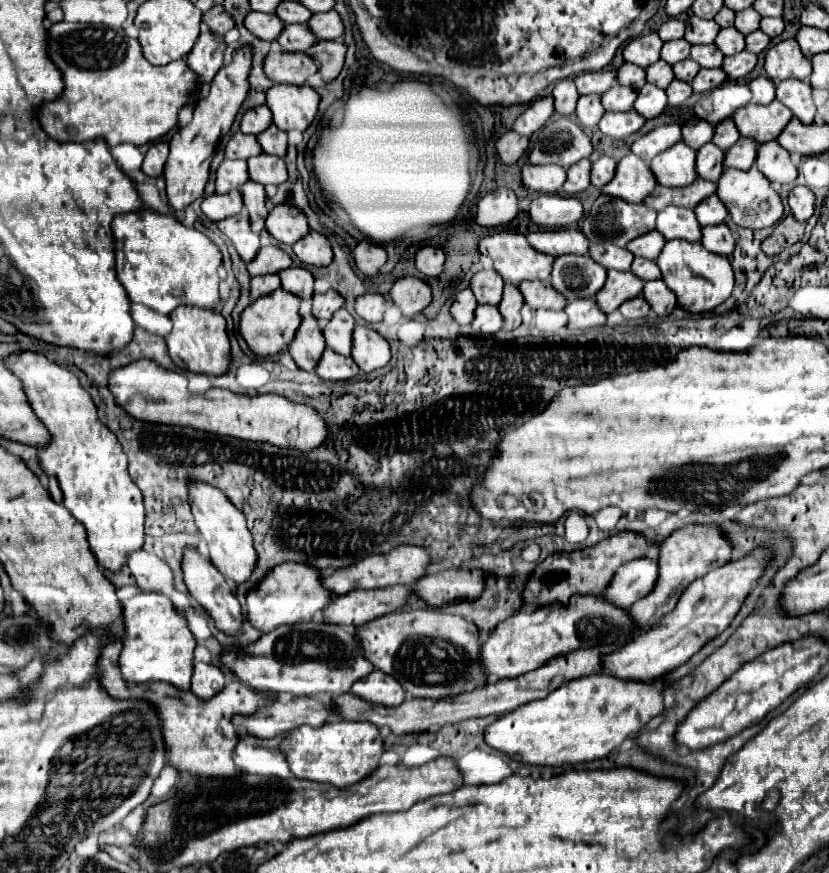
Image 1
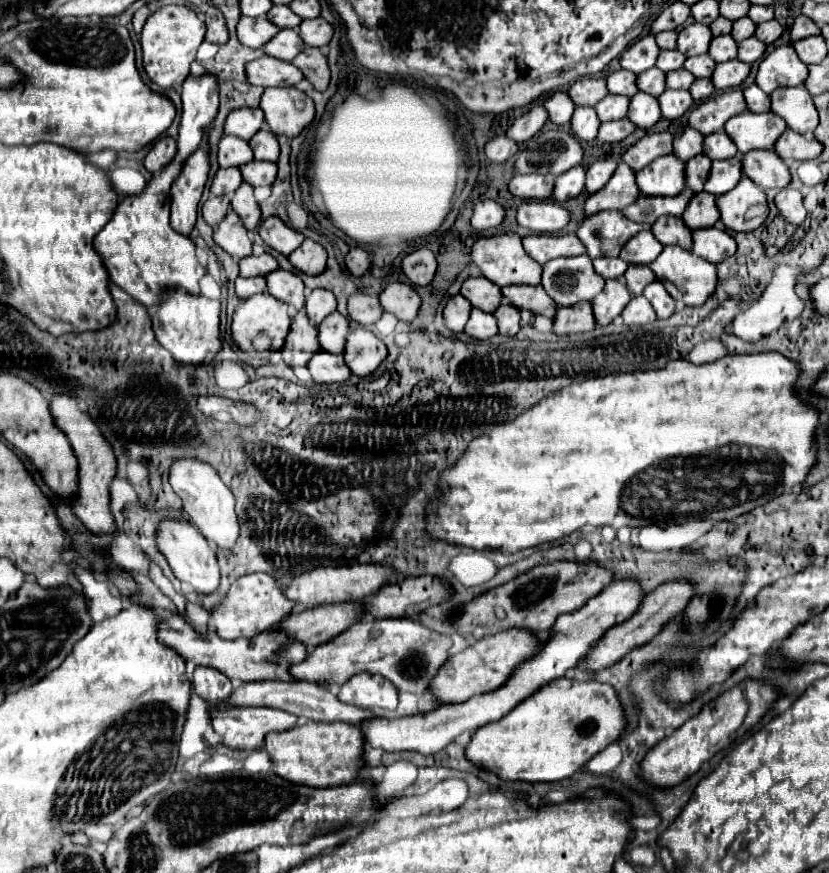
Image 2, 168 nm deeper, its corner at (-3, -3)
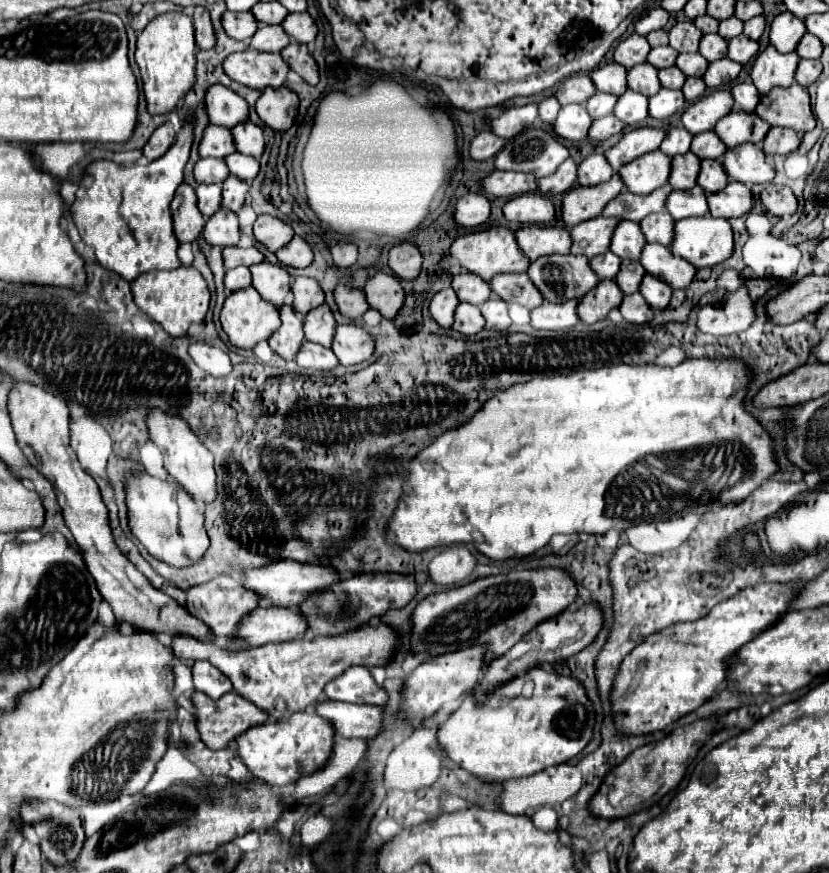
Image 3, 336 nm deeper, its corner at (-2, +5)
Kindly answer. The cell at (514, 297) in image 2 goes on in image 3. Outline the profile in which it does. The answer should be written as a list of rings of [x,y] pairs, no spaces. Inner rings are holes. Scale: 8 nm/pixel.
[[[498,274],[488,284],[504,302],[514,302],[526,308],[538,308],[542,304],[542,294],[526,274]]]

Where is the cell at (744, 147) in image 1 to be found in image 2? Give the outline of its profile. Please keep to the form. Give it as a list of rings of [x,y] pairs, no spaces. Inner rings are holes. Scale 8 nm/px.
[[[733,156],[731,160],[713,160],[713,168],[709,174],[709,180],[705,184],[705,190],[721,196],[725,192],[729,192],[731,188],[735,188],[735,184],[741,180],[741,172],[739,172],[739,156]]]

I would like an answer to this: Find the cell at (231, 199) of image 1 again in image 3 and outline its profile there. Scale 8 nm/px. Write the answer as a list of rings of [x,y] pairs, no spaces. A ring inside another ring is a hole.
[[[198,184],[196,186],[196,196],[198,196],[198,208],[200,212],[208,218],[212,216],[218,208],[220,208],[220,202],[222,202],[222,196],[220,196],[220,184]]]

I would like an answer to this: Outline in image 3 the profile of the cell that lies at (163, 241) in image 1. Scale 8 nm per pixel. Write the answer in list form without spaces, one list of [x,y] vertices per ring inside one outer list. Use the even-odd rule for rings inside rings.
[[[186,122],[176,138],[176,144],[158,160],[154,162],[138,162],[132,166],[122,166],[112,160],[96,160],[84,168],[84,174],[92,176],[92,184],[86,188],[82,182],[76,190],[76,200],[70,206],[74,224],[80,230],[82,242],[94,248],[96,260],[102,268],[120,274],[124,280],[132,282],[136,276],[150,272],[150,270],[172,270],[180,266],[176,248],[178,240],[172,230],[172,216],[170,216],[170,202],[174,198],[176,188],[182,184],[182,172],[190,156],[192,146],[192,122]]]

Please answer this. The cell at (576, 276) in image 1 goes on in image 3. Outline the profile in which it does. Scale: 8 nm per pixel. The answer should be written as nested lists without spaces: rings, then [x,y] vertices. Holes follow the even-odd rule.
[[[572,254],[542,256],[530,264],[528,276],[548,302],[582,298],[600,282],[588,264],[588,258]]]

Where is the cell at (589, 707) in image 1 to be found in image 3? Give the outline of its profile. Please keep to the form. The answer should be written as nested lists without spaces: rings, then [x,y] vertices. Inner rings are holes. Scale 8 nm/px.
[[[534,666],[526,674],[514,676],[508,682],[494,688],[488,694],[488,700],[484,704],[474,702],[472,694],[474,692],[468,692],[460,708],[454,710],[448,716],[448,720],[438,726],[436,740],[442,752],[454,764],[468,770],[480,780],[506,782],[510,778],[522,778],[522,776],[536,774],[548,766],[558,766],[578,756],[592,738],[592,726],[594,726],[592,704],[586,698],[586,692],[580,686],[580,682],[570,676],[562,676],[558,672],[546,672]]]

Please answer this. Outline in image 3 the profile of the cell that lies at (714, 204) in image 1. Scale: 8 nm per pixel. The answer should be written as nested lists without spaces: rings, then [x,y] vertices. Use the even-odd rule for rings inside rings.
[[[692,188],[690,192],[678,192],[672,190],[666,198],[666,210],[674,220],[690,218],[690,216],[706,216],[708,214],[708,202],[706,192],[702,188]]]

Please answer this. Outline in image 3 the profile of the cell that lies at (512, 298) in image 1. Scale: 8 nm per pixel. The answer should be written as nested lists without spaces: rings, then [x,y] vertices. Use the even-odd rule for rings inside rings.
[[[492,296],[486,304],[482,304],[482,316],[486,320],[486,330],[498,330],[504,332],[510,326],[510,316],[508,316],[508,306],[506,302],[498,300],[496,296]]]

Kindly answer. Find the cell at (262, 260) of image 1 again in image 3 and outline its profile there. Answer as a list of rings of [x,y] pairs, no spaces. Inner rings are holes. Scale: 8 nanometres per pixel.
[[[228,246],[222,248],[222,258],[224,258],[224,268],[236,268],[236,266],[254,266],[264,260],[262,252],[256,248],[240,248],[240,246]]]

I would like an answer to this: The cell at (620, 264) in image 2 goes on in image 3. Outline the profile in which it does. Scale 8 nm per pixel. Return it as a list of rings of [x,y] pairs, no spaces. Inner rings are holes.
[[[606,252],[602,256],[596,256],[590,260],[590,268],[596,272],[596,276],[600,280],[606,280],[606,278],[614,278],[618,274],[618,268],[620,268],[620,258],[614,256],[612,252]]]

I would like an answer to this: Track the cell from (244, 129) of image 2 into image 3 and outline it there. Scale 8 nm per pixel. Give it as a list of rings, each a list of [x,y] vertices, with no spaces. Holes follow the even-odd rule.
[[[216,84],[206,92],[206,112],[210,124],[234,128],[240,122],[248,120],[248,104],[230,88]]]

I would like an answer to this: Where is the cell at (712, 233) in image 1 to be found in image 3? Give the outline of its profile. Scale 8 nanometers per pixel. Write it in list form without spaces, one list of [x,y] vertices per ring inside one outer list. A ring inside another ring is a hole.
[[[710,214],[702,218],[684,218],[674,224],[674,244],[670,250],[694,268],[722,264],[732,256],[732,228],[728,220]]]

